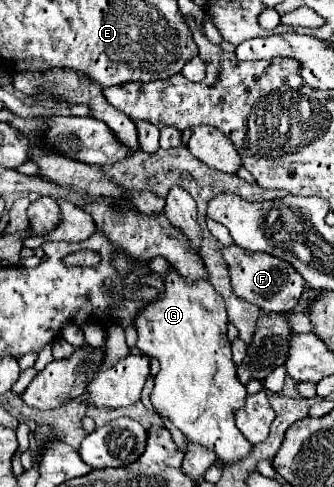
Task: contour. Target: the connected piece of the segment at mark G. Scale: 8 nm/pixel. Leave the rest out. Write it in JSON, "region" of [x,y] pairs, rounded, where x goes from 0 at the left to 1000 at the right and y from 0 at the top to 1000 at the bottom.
{"region":[[[521,552],[497,569],[491,589],[497,589],[491,606],[407,647],[407,680],[413,680],[407,713],[425,717],[425,725],[437,725],[443,733],[467,733],[479,741],[479,762],[461,774],[461,799],[449,807],[449,823],[461,840],[485,856],[497,856],[527,881],[539,881],[569,910],[593,910],[641,926],[647,947],[671,967],[689,955],[737,943],[754,926],[754,910],[731,901],[731,893],[701,869],[707,844],[719,840],[719,832],[737,828],[737,795],[713,782],[707,749],[695,745],[689,700],[677,696],[683,651],[671,618],[659,614],[659,606],[647,606],[647,598],[629,589],[623,577],[593,577],[581,585],[551,581],[551,573]]]}

